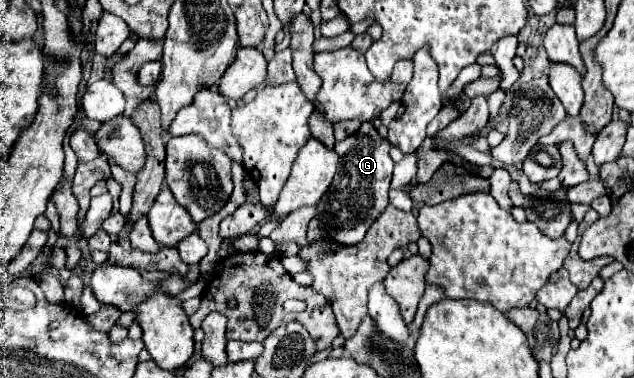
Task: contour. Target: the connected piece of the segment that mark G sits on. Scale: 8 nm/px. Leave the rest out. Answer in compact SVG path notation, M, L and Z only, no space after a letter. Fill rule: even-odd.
M364 122L356 134L336 142L334 152L340 156L338 174L334 176L328 194L324 194L320 204L316 204L316 216L308 224L308 242L334 240L342 246L354 246L364 240L368 228L388 206L388 190L394 168L388 154L390 142L384 140L370 122Z

